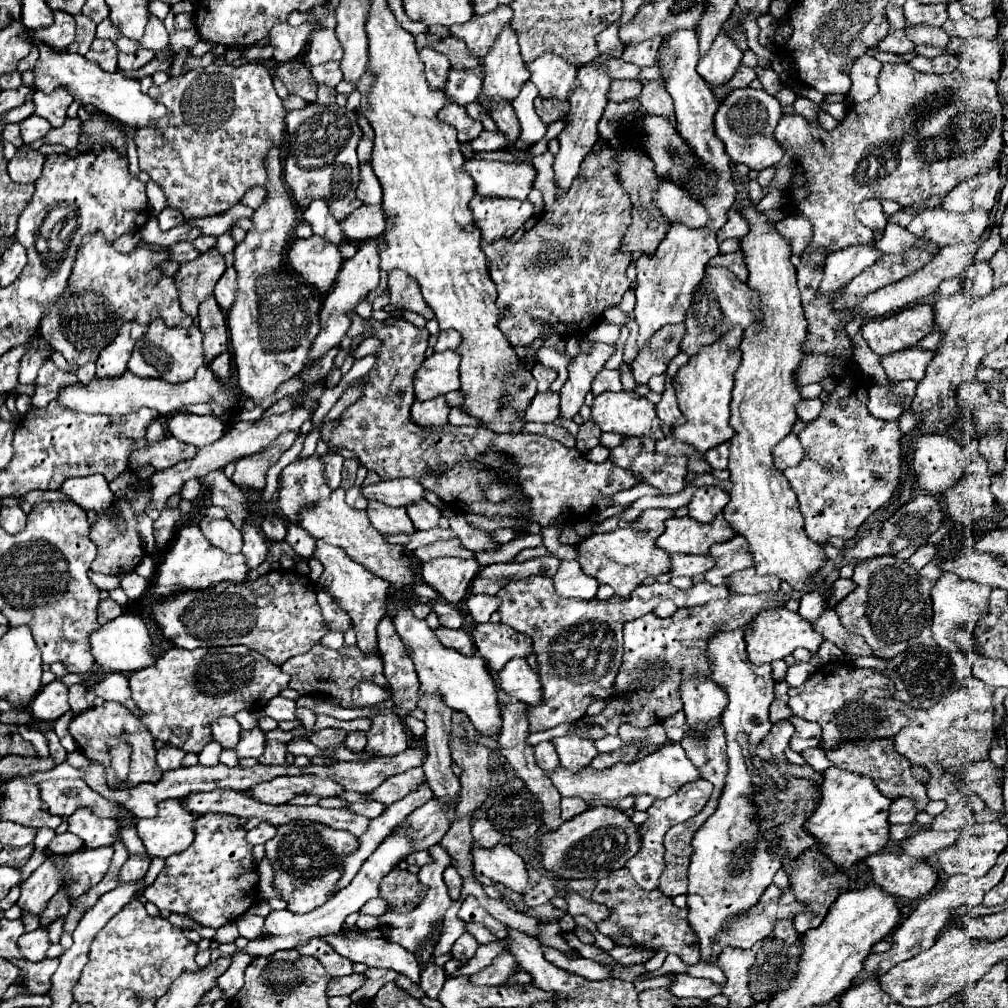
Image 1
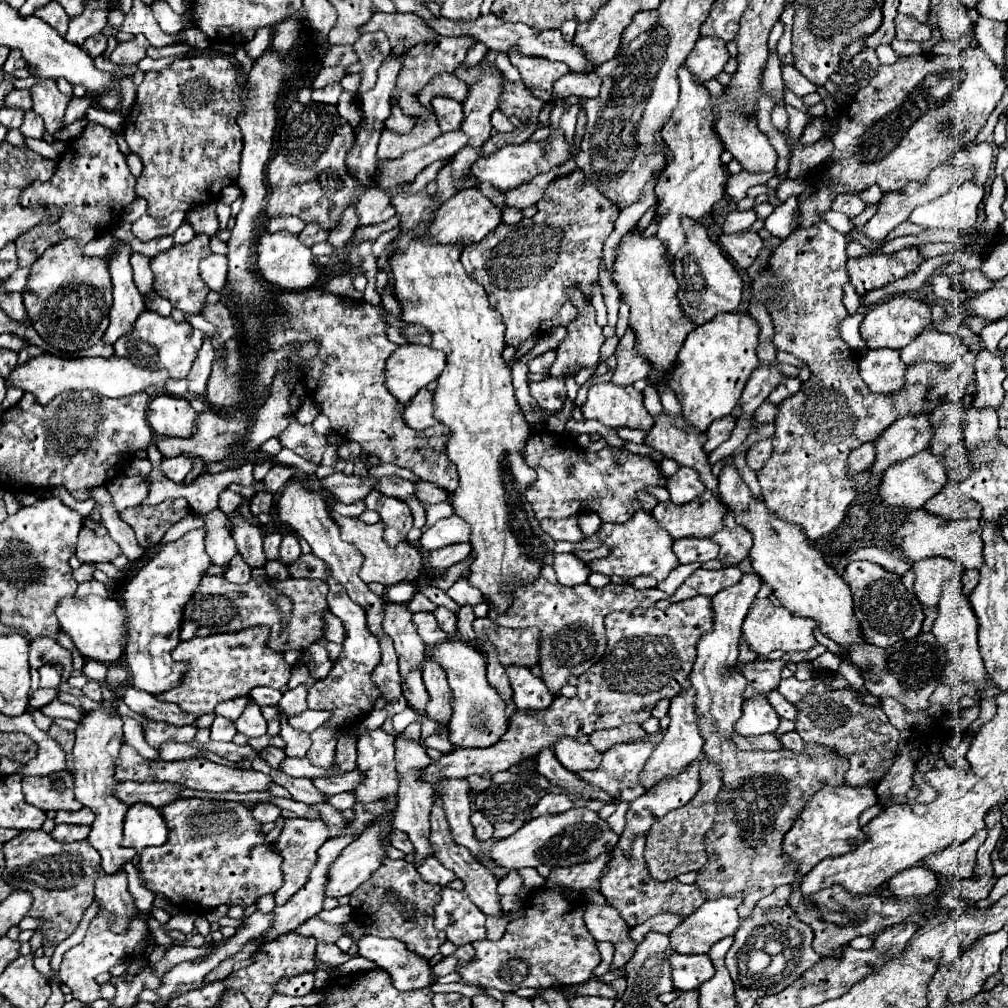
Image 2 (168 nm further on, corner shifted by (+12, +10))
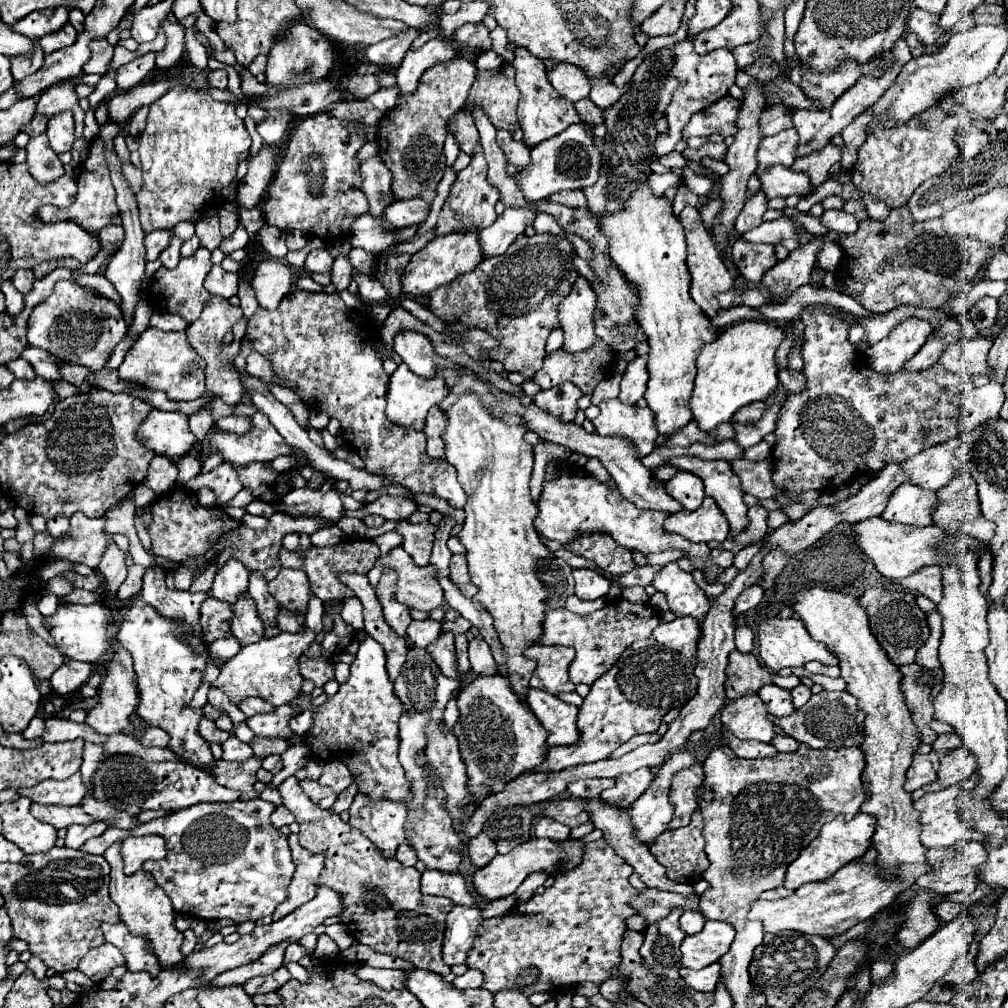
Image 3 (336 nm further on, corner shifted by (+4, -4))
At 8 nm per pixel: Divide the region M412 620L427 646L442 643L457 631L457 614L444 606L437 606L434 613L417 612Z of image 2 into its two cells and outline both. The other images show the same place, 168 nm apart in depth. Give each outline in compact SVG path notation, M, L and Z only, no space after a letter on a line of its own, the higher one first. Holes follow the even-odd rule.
M437 606L434 609L434 617L438 621L438 626L442 628L444 632L447 632L447 636L451 637L457 631L457 614L448 610L444 606Z
M417 612L413 614L412 620L415 624L416 631L420 638L427 646L437 645L449 639L447 632L438 626L438 621L434 617L434 613Z

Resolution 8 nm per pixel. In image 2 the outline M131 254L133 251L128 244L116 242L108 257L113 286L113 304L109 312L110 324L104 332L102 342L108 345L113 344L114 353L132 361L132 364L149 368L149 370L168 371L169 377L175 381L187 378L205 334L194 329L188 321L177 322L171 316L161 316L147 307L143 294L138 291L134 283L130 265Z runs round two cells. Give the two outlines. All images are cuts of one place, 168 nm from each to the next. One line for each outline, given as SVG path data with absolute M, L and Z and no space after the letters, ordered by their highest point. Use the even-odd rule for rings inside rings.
M116 242L109 255L109 272L113 286L113 304L109 312L110 324L102 342L115 344L121 336L131 334L139 314L147 308L143 294L138 291L133 279L130 256L133 251L128 244Z
M147 307L136 319L134 331L121 336L121 339L115 342L114 353L142 368L168 371L169 377L178 381L178 379L187 378L190 373L204 336L205 334L194 329L188 321L177 322L171 316L161 316L158 312Z

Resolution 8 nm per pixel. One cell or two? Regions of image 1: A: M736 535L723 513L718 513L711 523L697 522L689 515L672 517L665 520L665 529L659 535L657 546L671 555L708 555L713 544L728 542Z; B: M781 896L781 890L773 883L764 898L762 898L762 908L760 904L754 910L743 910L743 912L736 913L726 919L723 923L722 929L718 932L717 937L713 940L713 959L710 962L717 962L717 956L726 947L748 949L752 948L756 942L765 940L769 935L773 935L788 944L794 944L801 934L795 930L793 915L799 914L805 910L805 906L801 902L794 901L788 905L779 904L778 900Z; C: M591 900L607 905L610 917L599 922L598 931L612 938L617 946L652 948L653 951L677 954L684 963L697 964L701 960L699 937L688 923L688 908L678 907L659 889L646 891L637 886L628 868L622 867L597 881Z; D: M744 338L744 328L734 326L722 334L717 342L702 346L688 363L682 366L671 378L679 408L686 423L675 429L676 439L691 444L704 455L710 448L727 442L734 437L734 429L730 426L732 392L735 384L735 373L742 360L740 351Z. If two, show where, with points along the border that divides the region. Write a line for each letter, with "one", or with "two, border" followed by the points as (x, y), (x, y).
A: one
B: two, border (792, 918), (778, 918), (773, 924), (771, 934)
C: one
D: one

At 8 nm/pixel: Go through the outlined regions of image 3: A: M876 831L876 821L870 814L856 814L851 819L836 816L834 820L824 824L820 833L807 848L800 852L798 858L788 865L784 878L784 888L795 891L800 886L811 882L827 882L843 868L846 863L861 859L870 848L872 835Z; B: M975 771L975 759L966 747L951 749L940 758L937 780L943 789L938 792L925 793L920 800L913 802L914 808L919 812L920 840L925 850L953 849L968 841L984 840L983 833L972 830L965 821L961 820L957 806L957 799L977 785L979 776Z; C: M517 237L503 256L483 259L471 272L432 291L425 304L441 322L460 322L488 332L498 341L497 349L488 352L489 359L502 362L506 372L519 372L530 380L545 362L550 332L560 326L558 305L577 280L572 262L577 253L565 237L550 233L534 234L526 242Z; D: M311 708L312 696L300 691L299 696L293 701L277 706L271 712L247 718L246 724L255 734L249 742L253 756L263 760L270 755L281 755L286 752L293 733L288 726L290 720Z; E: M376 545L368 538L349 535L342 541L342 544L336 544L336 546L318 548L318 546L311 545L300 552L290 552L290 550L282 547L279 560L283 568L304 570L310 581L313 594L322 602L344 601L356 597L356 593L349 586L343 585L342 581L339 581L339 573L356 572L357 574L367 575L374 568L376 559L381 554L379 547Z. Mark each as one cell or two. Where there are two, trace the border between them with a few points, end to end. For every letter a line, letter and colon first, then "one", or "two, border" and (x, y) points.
A: one
B: two, border (974, 773), (958, 783), (943, 788)
C: one
D: two, border (255, 735), (283, 737), (288, 741)
E: one

